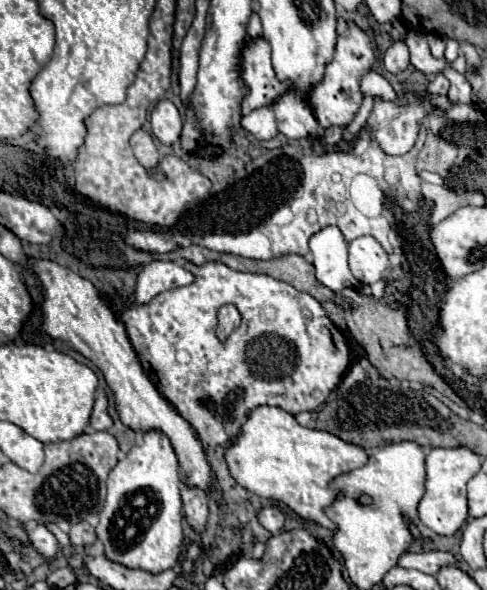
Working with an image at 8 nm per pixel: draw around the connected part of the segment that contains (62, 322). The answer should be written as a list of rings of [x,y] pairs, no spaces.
[[[34,260],[32,272],[38,276],[42,284],[42,332],[46,332],[54,340],[68,342],[74,350],[78,350],[86,360],[96,364],[100,372],[106,378],[106,384],[110,386],[116,410],[124,426],[128,426],[134,432],[150,432],[158,430],[168,436],[172,442],[172,448],[178,458],[180,474],[186,478],[186,484],[190,488],[200,488],[206,492],[216,490],[216,474],[212,472],[212,466],[206,458],[206,448],[192,428],[188,420],[184,420],[162,394],[156,390],[156,386],[150,382],[150,378],[144,374],[140,360],[126,336],[124,324],[116,320],[114,312],[108,310],[106,302],[98,298],[98,290],[94,290],[94,284],[72,270],[52,262],[52,260]]]

